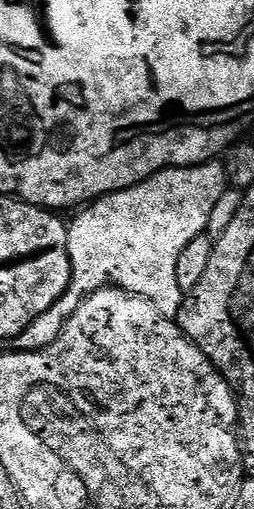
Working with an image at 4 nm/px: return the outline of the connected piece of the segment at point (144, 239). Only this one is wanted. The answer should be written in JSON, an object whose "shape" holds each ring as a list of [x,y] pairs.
{"shape":[[[218,161],[197,163],[195,167],[169,167],[157,171],[155,175],[128,187],[125,191],[112,192],[112,219],[108,219],[108,231],[104,231],[104,203],[101,199],[93,200],[85,206],[73,223],[67,228],[66,249],[68,250],[70,282],[66,291],[70,302],[79,302],[85,295],[100,290],[101,287],[112,286],[131,295],[156,297],[167,287],[175,276],[177,256],[183,252],[192,239],[205,234],[204,226],[212,215],[212,209],[220,199],[220,190],[226,186],[225,166]]]}

